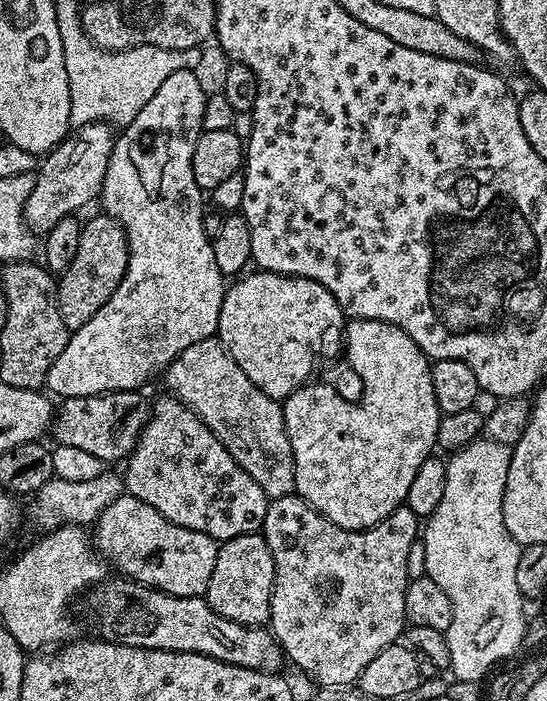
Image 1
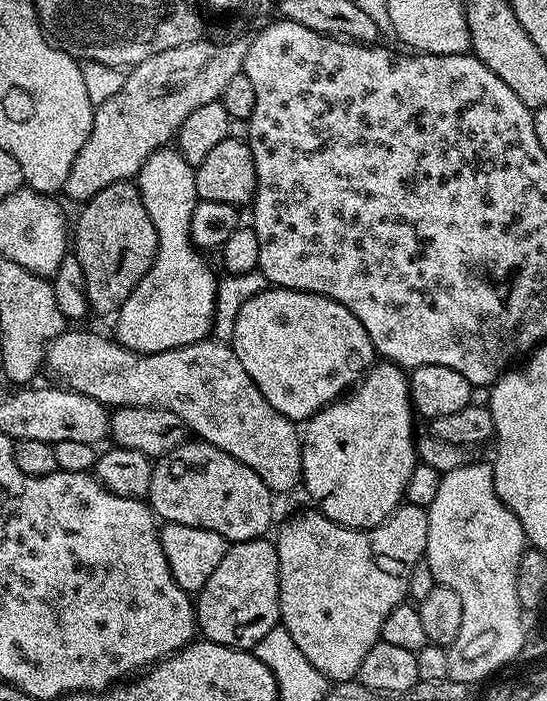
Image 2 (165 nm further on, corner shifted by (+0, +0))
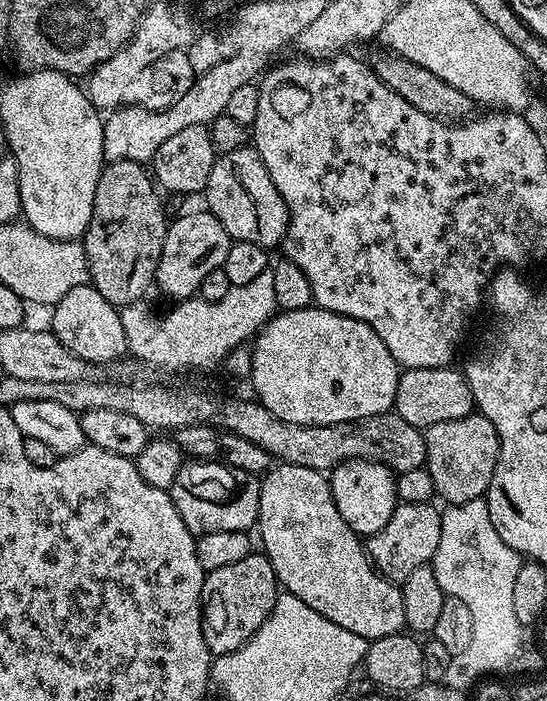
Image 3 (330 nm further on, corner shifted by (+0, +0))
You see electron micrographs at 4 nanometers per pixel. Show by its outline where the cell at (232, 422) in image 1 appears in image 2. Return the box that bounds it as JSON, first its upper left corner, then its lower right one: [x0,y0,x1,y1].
[47,330,301,494]

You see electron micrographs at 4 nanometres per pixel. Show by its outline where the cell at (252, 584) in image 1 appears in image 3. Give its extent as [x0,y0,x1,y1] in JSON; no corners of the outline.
[202,550,278,657]

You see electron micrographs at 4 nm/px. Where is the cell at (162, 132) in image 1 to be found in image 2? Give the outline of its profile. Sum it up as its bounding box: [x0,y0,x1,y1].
[114,146,218,356]

